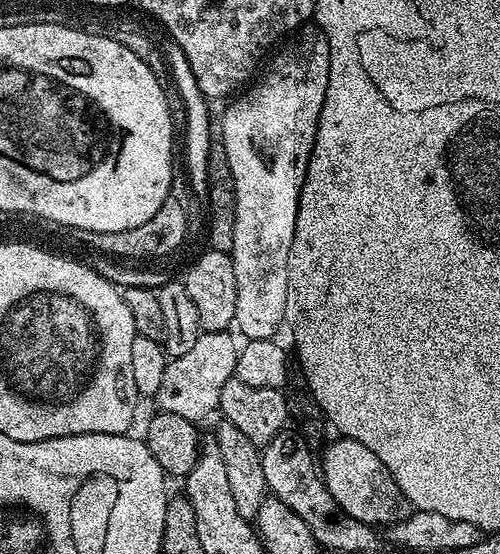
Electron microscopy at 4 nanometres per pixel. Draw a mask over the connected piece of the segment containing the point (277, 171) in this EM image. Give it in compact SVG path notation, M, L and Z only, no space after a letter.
M304 24L275 54L275 61L266 65L267 73L263 77L260 75L246 91L228 103L221 141L221 148L227 155L227 168L231 171L231 184L235 187L235 225L233 246L229 253L233 262L233 274L237 278L234 327L239 328L238 335L243 335L247 340L272 339L279 323L282 325L287 315L287 267L289 250L293 246L299 195L317 134L317 122L321 118L321 106L325 102L325 90L329 86L329 42L318 24Z

